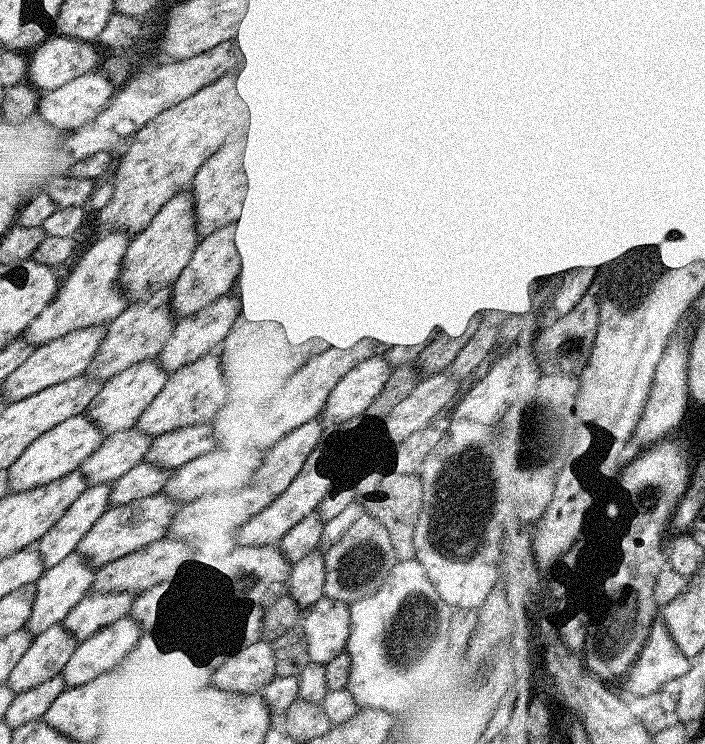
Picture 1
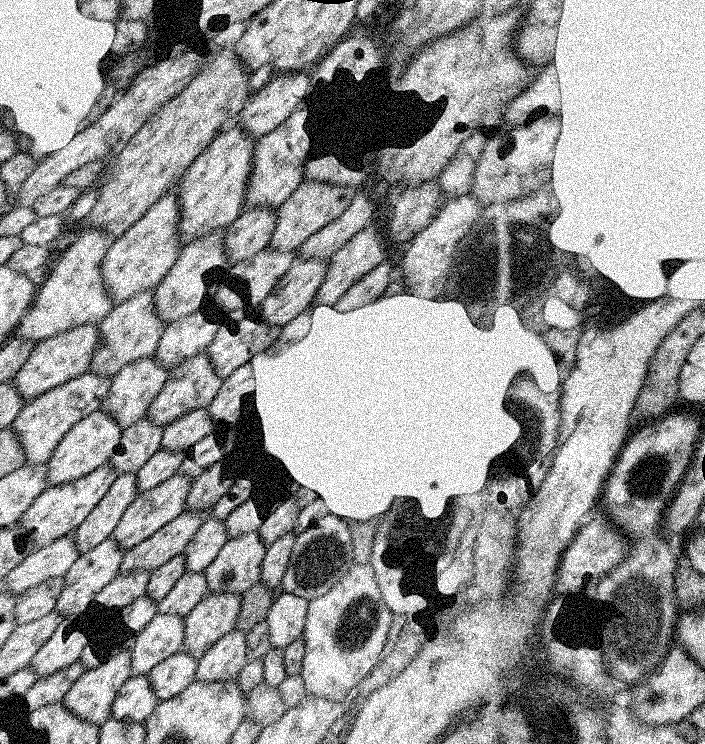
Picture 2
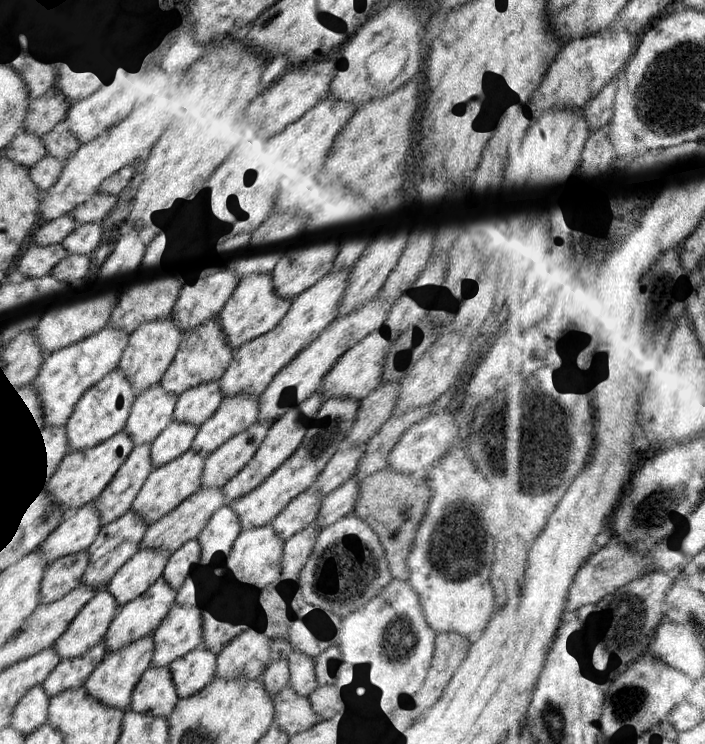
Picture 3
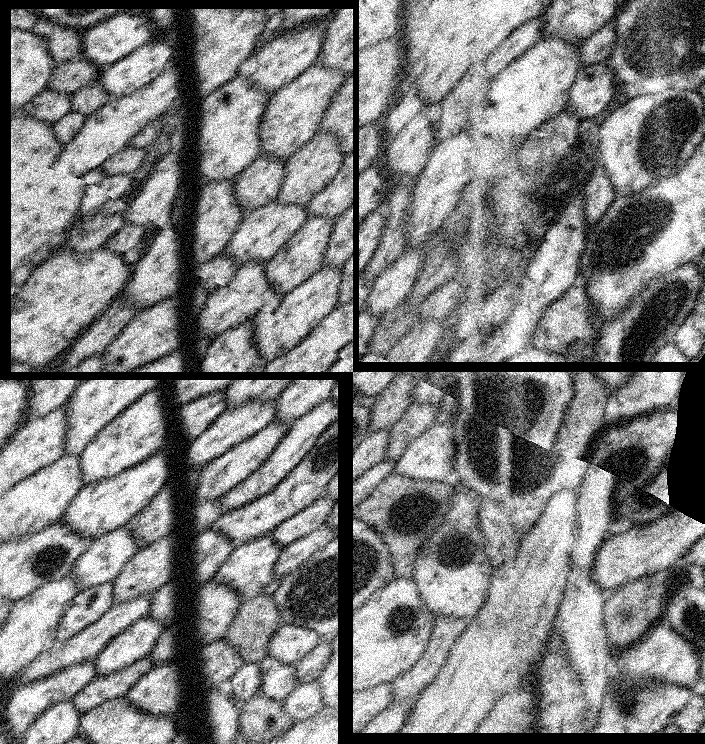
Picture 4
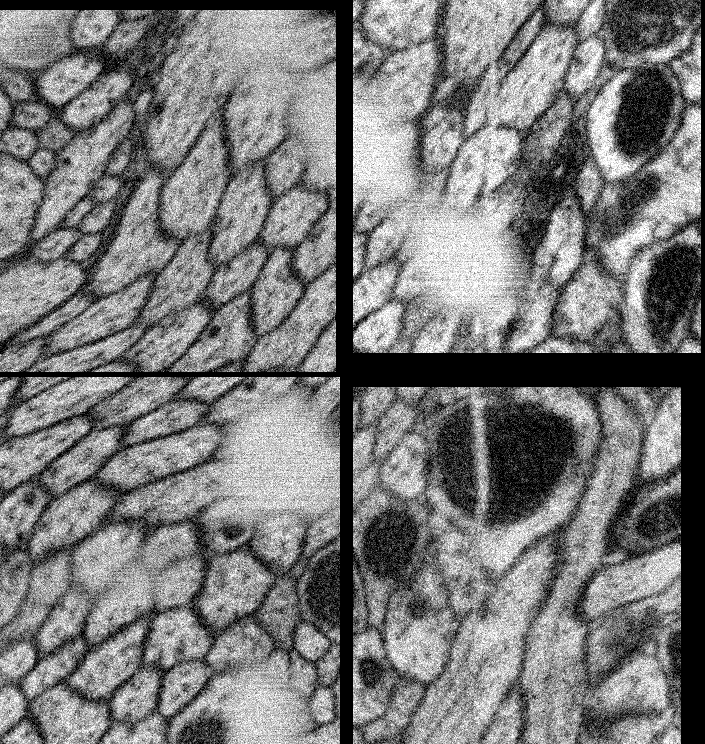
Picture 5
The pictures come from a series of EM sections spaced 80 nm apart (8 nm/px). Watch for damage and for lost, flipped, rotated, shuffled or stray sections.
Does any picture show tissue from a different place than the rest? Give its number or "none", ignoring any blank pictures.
none

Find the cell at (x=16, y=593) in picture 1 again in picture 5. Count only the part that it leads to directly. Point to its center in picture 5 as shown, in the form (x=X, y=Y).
(x=15, y=577)

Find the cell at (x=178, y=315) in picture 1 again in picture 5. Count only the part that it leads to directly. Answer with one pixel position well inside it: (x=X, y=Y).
(x=245, y=205)

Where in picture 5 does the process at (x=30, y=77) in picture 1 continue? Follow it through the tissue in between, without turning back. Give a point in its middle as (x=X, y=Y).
(x=75, y=73)

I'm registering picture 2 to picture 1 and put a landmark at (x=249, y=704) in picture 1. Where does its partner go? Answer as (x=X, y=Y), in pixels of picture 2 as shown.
(x=220, y=699)

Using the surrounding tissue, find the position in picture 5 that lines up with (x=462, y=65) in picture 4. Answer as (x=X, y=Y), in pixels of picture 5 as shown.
(x=480, y=71)

